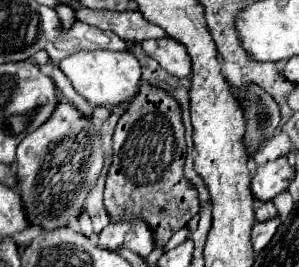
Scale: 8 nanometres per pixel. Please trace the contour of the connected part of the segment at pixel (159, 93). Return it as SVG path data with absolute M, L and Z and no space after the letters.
M144 83L114 133L114 159L104 191L104 207L110 221L140 219L152 229L154 247L164 247L200 209L196 189L184 183L182 177L184 159L186 143L178 103L166 91Z

